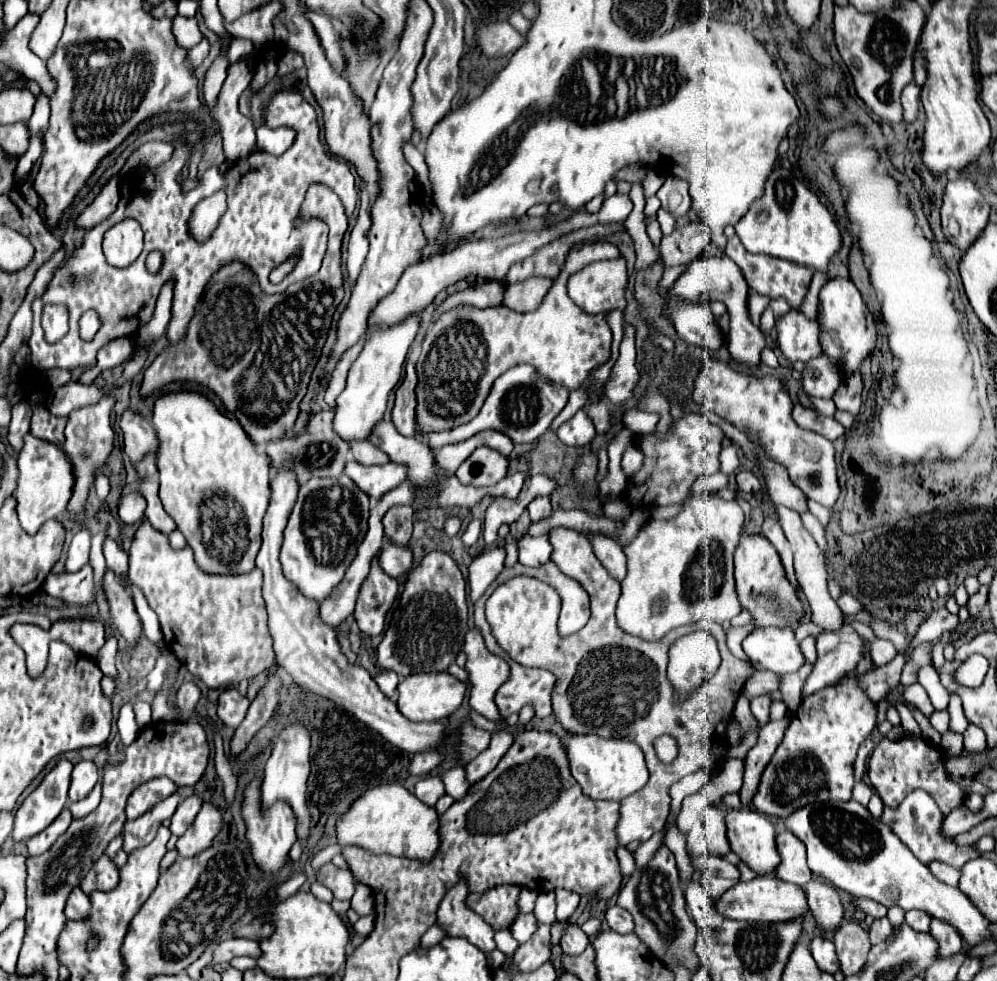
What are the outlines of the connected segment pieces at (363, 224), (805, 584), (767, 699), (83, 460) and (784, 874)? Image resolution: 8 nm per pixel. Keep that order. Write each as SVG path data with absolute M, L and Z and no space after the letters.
M361 180L359 190L361 190L361 206L359 206L359 216L357 216L357 224L351 230L349 236L349 244L347 244L347 274L349 280L355 282L355 278L359 276L361 264L365 260L365 254L369 250L367 244L367 232L371 226L371 218L369 218L369 200L371 200L371 192L365 188L367 184Z
M777 506L777 518L779 518L779 524L791 544L791 550L793 550L793 562L795 562L795 576L797 576L797 582L801 586L801 590L805 592L807 600L809 600L809 606L811 606L811 614L813 614L813 622L829 632L841 628L841 610L837 608L835 600L831 598L829 590L827 590L827 572L825 572L825 556L823 556L823 550L817 546L815 538L805 530L803 522L801 522L801 516L791 510L791 508L785 508L785 506Z
M763 694L763 696L757 696L751 700L751 712L753 716L761 722L761 724L767 724L769 722L769 706L771 706L771 696Z
M106 396L99 400L97 404L89 404L83 408L75 408L69 414L67 426L65 426L65 444L63 450L71 458L77 474L75 490L73 490L73 502L69 502L69 512L71 514L83 514L83 504L87 498L87 492L93 484L97 468L107 460L111 448L113 448L113 430L111 430L111 410L113 410L115 400L113 397Z
M787 830L777 834L777 852L781 856L781 864L775 868L775 876L783 882L797 884L805 888L805 884L811 880L811 870L805 860L805 846L799 842L799 838L793 838Z

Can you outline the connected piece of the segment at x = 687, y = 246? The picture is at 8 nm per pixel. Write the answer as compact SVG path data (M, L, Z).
M687 222L677 226L669 236L663 236L659 254L665 266L689 264L697 260L709 246L709 228L701 222Z

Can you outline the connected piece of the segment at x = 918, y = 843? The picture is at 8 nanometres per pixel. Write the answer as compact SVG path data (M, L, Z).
M913 790L913 794L909 794L905 798L905 802L901 802L901 806L889 810L883 810L881 822L889 824L893 828L893 832L899 836L899 840L913 852L915 858L919 858L923 864L929 864L931 860L941 860L949 866L961 868L969 858L977 858L977 850L975 846L955 846L951 842L951 838L941 834L941 822L943 822L943 814L941 810L937 810L937 804L933 802L933 798L929 794L925 794L923 790Z

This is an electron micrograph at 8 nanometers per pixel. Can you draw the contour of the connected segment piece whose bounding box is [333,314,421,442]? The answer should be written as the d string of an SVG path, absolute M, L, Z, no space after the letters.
M411 314L409 318L405 318L403 322L399 322L395 326L383 326L383 328L369 332L359 358L353 362L353 366L349 370L347 388L337 398L333 428L345 442L365 440L367 434L371 432L371 428L377 424L377 420L383 418L387 400L389 400L389 392L397 386L397 382L401 378L407 352L415 340L419 328L421 328L421 316Z

